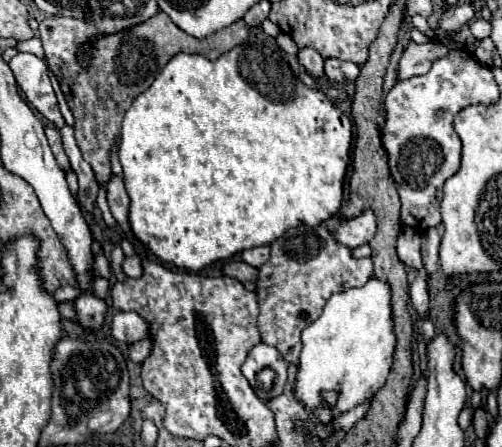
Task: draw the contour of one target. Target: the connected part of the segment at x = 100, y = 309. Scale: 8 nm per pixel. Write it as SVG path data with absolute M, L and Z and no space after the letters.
M85 293L79 299L75 299L75 307L77 307L79 325L83 325L83 327L101 327L103 325L107 305L93 293Z

